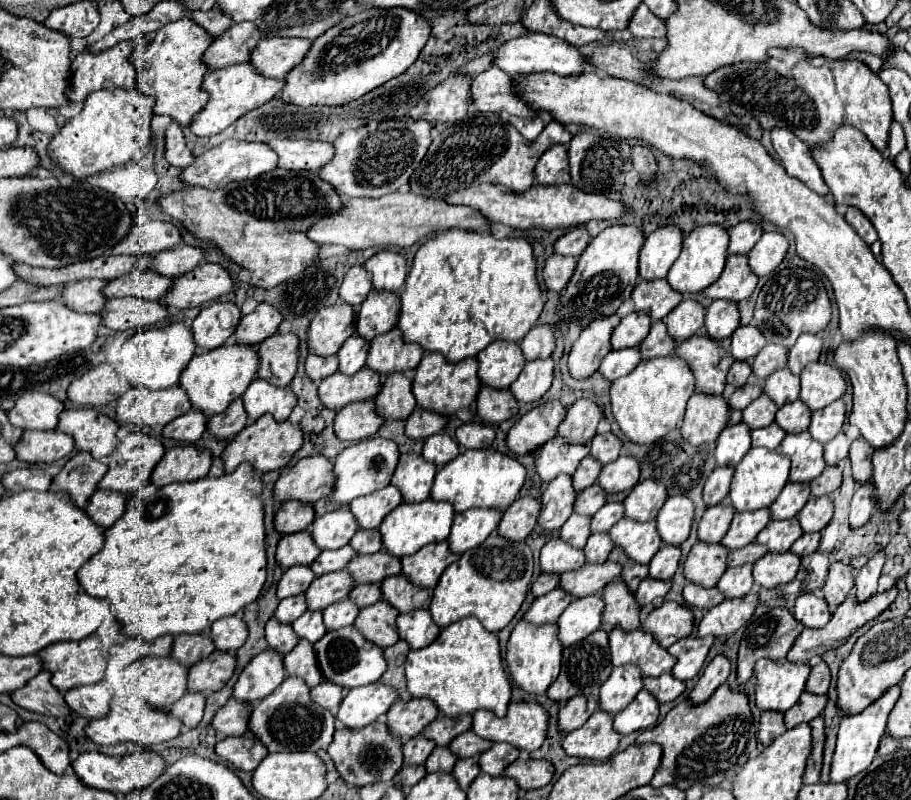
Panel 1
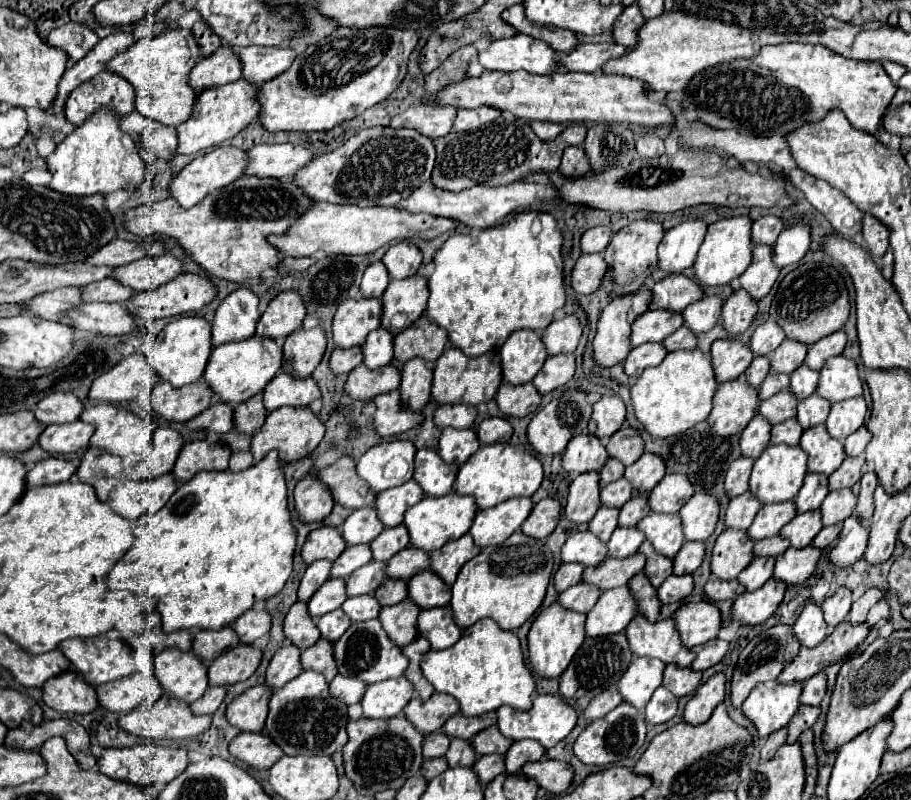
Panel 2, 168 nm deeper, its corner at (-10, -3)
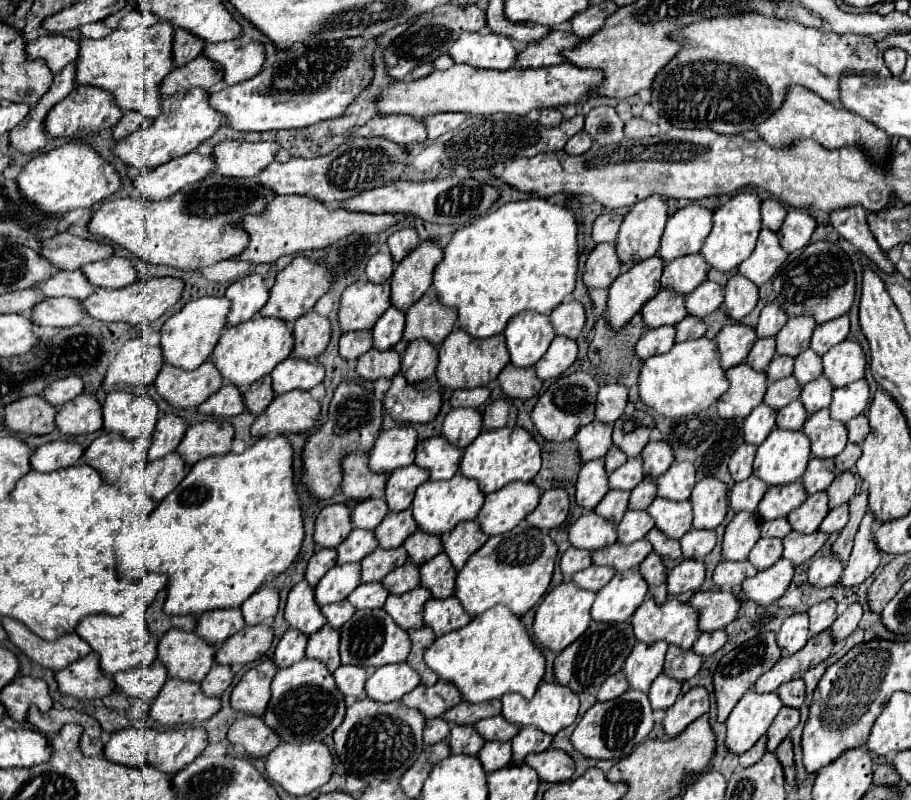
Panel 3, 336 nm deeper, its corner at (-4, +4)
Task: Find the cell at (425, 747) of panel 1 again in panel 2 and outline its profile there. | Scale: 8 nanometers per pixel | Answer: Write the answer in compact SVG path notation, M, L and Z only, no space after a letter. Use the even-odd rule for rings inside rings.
M441 730L427 734L425 740L423 740L423 756L425 758L441 758L441 756L445 756L445 752L449 748L449 742L451 740Z

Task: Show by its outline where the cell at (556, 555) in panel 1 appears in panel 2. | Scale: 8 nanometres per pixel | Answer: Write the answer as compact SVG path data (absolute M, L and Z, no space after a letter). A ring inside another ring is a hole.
M575 532L561 548L561 562L577 562L597 566L607 558L607 544L599 542L591 532Z

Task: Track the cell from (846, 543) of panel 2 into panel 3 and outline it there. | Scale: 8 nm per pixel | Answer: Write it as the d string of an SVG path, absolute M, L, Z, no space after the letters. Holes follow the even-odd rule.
M823 553L809 567L809 585L815 589L831 587L839 581L841 573L843 573L841 561L837 561L837 557L833 557L833 553Z

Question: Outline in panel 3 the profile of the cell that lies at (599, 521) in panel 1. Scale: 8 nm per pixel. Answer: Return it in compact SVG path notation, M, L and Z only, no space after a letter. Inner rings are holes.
M645 479L641 481L641 485L637 485L631 491L631 499L629 499L629 509L647 509L653 499L657 497L657 485L653 479Z

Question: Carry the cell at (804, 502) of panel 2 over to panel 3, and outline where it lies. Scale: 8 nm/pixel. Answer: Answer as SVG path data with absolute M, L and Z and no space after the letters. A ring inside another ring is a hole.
M811 457L809 465L807 465L807 471L801 479L805 491L809 495L813 493L819 493L819 491L825 491L831 481L835 479L837 475L837 469L835 469L835 459L819 459L819 457Z

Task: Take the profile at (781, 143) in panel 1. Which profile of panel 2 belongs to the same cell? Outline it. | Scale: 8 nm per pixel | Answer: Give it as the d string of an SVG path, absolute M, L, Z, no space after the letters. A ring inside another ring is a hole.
M799 166L789 172L789 178L799 190L803 190L807 200L831 222L831 226L839 234L851 238L861 230L863 212L859 212L859 208L855 208L855 204L851 204L851 200L843 196L843 192L839 192L825 180L803 172Z

